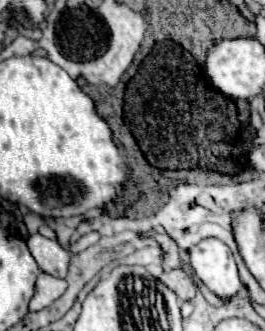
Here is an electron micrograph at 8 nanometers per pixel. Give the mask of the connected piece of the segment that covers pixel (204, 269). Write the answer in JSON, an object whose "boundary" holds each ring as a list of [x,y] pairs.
{"boundary":[[[206,238],[190,250],[190,266],[216,296],[230,298],[244,288],[230,248],[216,238]]]}

